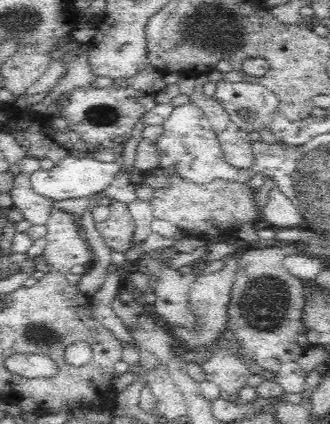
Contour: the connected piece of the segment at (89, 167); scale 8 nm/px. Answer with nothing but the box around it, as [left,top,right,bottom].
[30,156,121,202]

